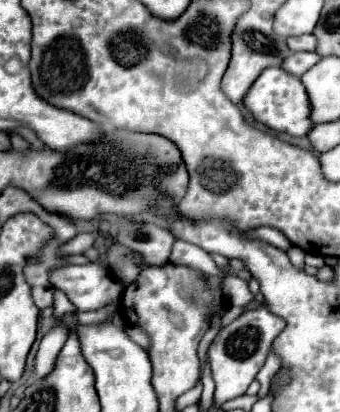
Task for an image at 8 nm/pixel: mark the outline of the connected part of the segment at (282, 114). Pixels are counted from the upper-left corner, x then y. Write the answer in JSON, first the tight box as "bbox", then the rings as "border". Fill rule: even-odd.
{"bbox":[243,68,311,136],"border":[[[269,68],[261,72],[261,78],[253,82],[249,94],[245,94],[243,106],[253,114],[253,118],[275,132],[285,132],[289,136],[305,136],[311,128],[309,120],[309,100],[305,88],[297,76],[287,74],[281,68]]]}

